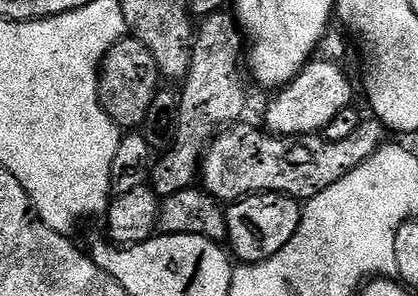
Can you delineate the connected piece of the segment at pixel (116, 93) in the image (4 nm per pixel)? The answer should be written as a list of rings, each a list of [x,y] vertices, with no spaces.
[[[126,35],[117,41],[111,51],[105,53],[101,61],[101,71],[97,83],[101,105],[118,129],[137,131],[147,119],[147,111],[151,111],[151,99],[159,92],[159,74],[155,59],[151,59],[151,51],[143,47],[132,35]]]

